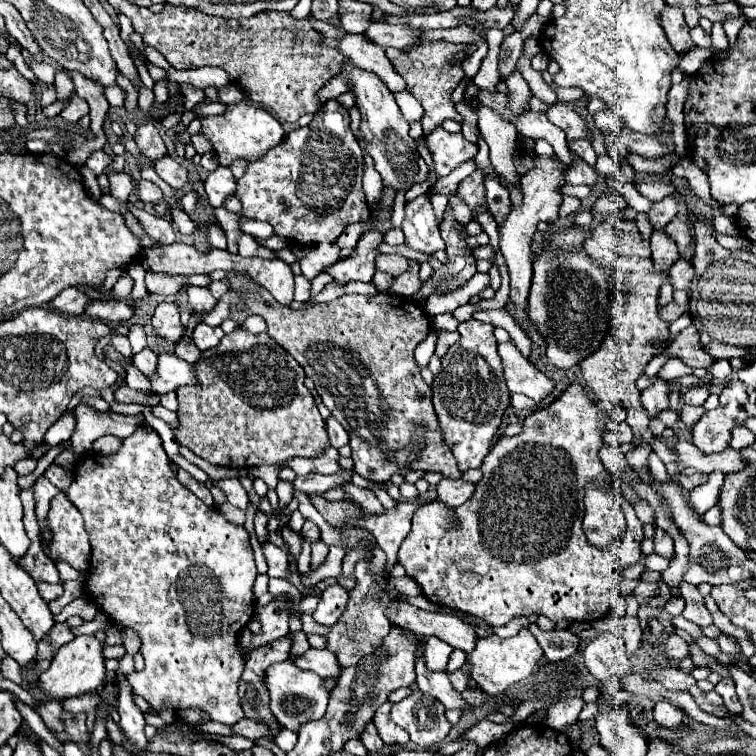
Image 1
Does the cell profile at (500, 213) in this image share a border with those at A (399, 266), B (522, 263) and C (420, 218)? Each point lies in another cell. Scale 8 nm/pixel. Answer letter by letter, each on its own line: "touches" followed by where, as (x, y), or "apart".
A: apart
B: touches (506, 217)
C: apart

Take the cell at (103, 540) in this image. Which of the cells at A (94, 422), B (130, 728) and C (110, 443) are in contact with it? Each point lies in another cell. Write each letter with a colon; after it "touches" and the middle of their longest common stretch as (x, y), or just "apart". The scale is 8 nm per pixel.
A: touches (134, 431)
B: touches (129, 683)
C: touches (107, 454)

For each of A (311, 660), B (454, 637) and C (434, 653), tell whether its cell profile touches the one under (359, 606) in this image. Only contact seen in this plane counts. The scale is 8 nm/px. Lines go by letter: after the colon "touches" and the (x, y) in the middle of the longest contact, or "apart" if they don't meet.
A: touches (335, 655)
B: touches (387, 616)
C: apart

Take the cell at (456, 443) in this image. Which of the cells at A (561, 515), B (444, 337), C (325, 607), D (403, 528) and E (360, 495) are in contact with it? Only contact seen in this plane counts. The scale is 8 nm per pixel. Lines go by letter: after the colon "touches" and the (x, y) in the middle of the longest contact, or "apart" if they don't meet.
A: touches (488, 452)
B: touches (453, 344)
C: apart
D: apart
E: apart

